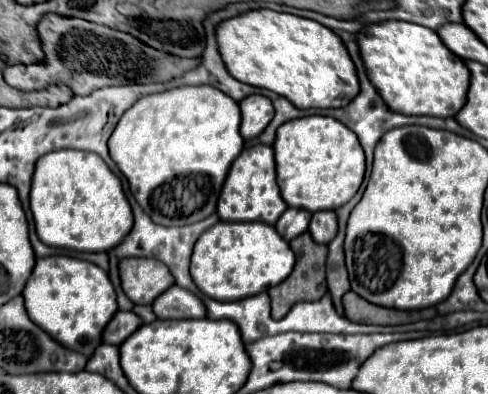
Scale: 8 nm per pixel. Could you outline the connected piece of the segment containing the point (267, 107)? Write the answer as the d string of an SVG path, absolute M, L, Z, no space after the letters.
M249 95L239 101L241 107L241 137L257 137L273 119L273 105L265 95Z

